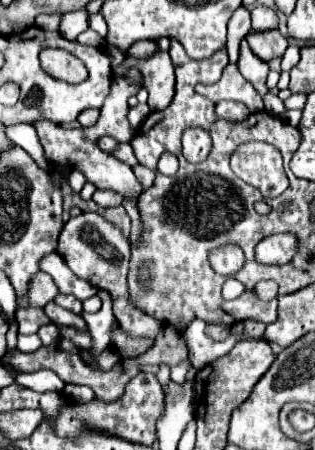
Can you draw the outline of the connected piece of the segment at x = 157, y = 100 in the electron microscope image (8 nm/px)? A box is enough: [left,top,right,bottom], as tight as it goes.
[113,52,174,110]

